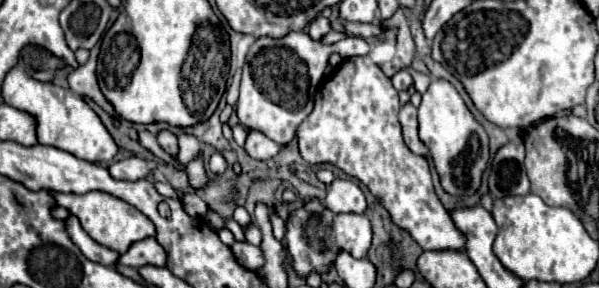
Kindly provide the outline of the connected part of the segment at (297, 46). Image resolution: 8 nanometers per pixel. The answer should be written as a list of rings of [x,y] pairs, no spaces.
[[[292,31],[284,39],[260,37],[248,51],[244,75],[240,83],[238,119],[240,125],[268,135],[278,145],[286,145],[294,139],[298,125],[312,113],[314,95],[322,85],[324,69],[332,53],[340,53],[344,59],[352,55],[366,55],[368,43],[362,37],[348,37],[334,45],[322,45],[312,41],[304,31]]]

